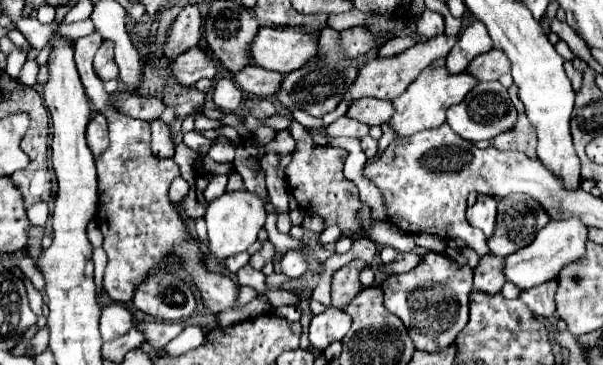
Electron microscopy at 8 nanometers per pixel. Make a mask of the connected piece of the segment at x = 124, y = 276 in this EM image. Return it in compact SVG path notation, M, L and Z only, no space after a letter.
M97 33L77 39L75 63L93 109L99 109L99 113L105 115L109 123L111 145L97 159L99 204L96 223L105 237L103 249L109 259L103 275L103 287L113 301L129 303L135 287L145 279L145 275L153 275L153 271L161 267L161 261L167 255L173 255L185 263L185 271L201 289L201 299L205 307L213 315L219 315L221 311L235 307L235 301L239 297L239 285L227 275L211 273L201 265L199 245L189 239L187 225L167 195L171 181L179 177L177 163L173 159L153 157L149 123L121 115L119 109L113 105L113 95L105 91L103 81L93 71L93 57L101 43L103 39L97 37Z

